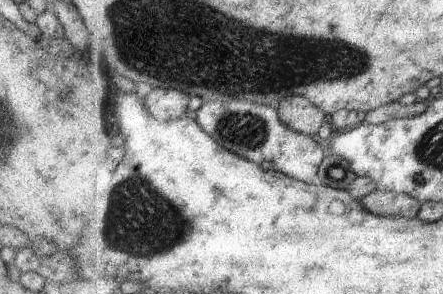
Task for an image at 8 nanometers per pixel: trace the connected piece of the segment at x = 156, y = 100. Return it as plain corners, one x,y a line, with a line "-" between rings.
154,89
152,93
148,93
146,97
146,107
152,115
159,120
175,120
183,118
188,113
188,105
190,105
190,95
184,91
176,91
176,89

